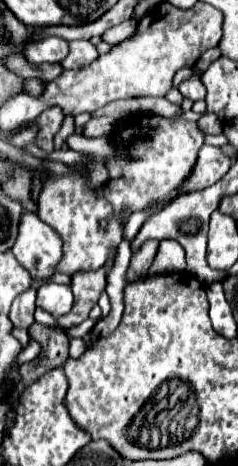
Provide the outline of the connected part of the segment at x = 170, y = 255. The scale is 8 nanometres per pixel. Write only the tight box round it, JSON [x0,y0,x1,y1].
[148,239,185,276]

